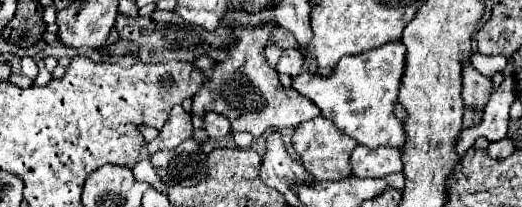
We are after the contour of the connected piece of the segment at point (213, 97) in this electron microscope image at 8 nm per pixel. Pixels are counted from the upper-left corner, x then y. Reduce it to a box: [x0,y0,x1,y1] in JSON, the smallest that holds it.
[192,22,320,136]

